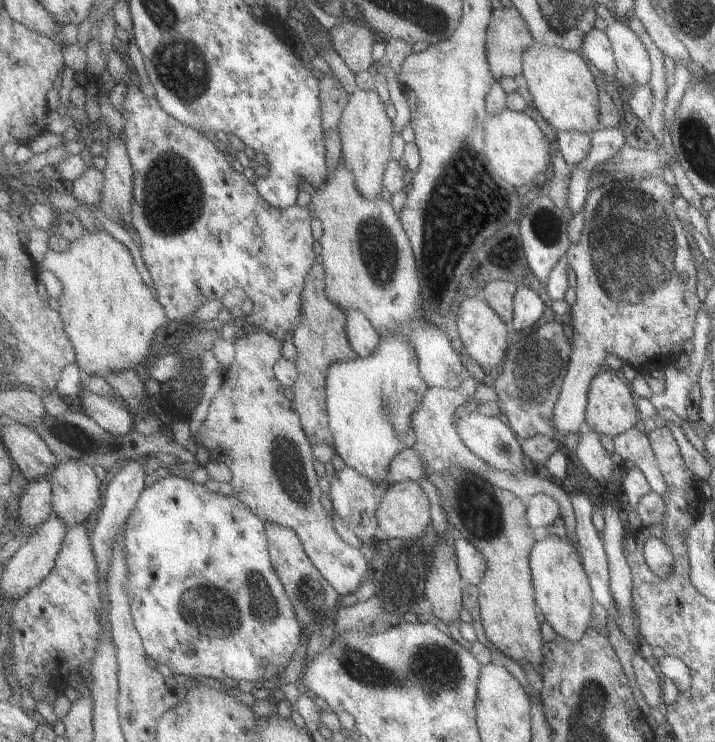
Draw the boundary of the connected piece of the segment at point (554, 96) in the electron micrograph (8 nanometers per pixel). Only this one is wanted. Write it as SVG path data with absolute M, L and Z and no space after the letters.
M533 40L524 51L522 62L520 78L526 80L534 99L535 113L544 126L588 134L592 134L594 128L600 129L600 88L594 83L595 71L580 53L541 45Z

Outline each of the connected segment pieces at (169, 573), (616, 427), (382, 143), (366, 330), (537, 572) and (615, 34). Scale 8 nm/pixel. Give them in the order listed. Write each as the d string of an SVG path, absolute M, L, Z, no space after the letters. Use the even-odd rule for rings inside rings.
M171 474L166 478L160 478L157 483L150 485L140 497L132 516L127 520L124 528L125 545L129 552L129 567L131 568L131 580L127 586L131 607L135 616L135 623L143 636L147 653L152 659L156 659L160 664L167 664L179 675L198 678L206 676L215 683L221 678L233 678L237 681L246 680L257 685L265 685L273 678L280 677L291 662L295 660L303 636L304 626L299 621L295 603L292 602L288 594L287 587L283 579L280 578L279 571L276 570L274 560L271 555L269 534L267 532L267 522L260 518L259 514L251 509L238 495L226 496L212 492L206 485L197 483L190 475Z
M605 366L591 380L588 389L585 422L599 435L618 436L620 433L640 425L639 411L635 403L636 396L631 391L630 384L626 379L618 372Z
M357 89L349 96L349 101L341 122L343 138L343 158L356 175L360 192L370 200L382 197L386 185L387 166L392 160L392 140L395 124L386 112L386 104L377 90Z
M361 310L347 312L347 333L360 357L369 357L381 344L381 334Z
M549 534L533 544L529 554L533 593L538 610L558 636L577 641L591 624L593 594L578 551L572 542Z
M622 21L610 22L604 30L611 42L621 85L634 88L650 79L650 59L640 38Z

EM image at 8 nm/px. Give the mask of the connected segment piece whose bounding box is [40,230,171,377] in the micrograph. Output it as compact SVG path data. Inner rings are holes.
M87 230L84 236L72 241L67 251L50 250L40 266L42 270L54 271L63 282L63 293L58 300L60 311L77 352L77 363L86 375L106 377L109 373L122 373L126 368L140 368L142 362L150 358L158 330L171 319L167 308L144 282L137 260L127 244L116 240L107 230L97 233Z

